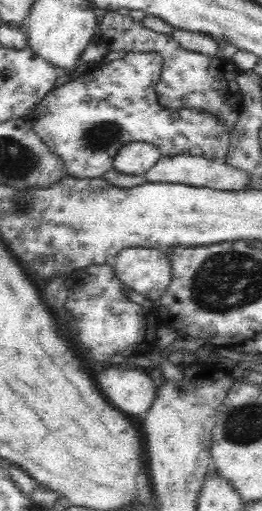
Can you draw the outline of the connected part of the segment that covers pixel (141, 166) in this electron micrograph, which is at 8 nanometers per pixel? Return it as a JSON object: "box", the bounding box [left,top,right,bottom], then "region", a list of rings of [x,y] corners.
{"box":[113,142,162,176],"region":[[[136,142],[126,144],[114,157],[113,166],[117,172],[142,176],[162,158],[161,152],[152,144]]]}

